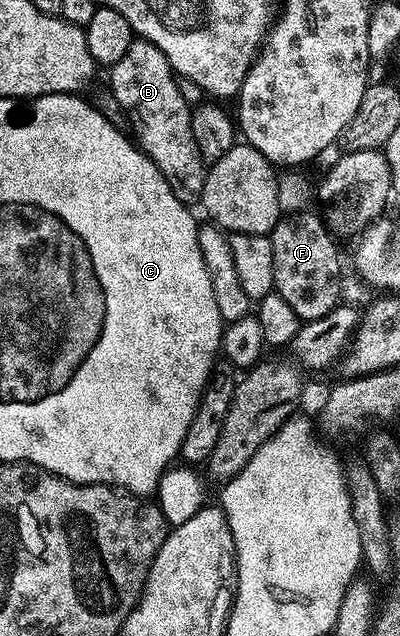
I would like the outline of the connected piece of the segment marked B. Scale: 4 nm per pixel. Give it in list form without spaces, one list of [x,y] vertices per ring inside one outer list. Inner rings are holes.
[[[138,37],[132,38],[125,57],[121,57],[121,61],[117,61],[109,68],[109,75],[111,75],[109,90],[117,97],[121,109],[126,115],[130,130],[135,130],[134,138],[137,140],[138,146],[155,162],[157,169],[161,169],[164,177],[172,183],[171,188],[177,201],[188,205],[194,204],[194,199],[196,202],[202,196],[207,167],[198,151],[197,142],[193,139],[192,104],[187,104],[187,99],[183,96],[182,89],[179,88],[180,80],[171,70],[165,53],[161,53],[161,49],[157,49],[157,45],[153,45],[149,41]]]

